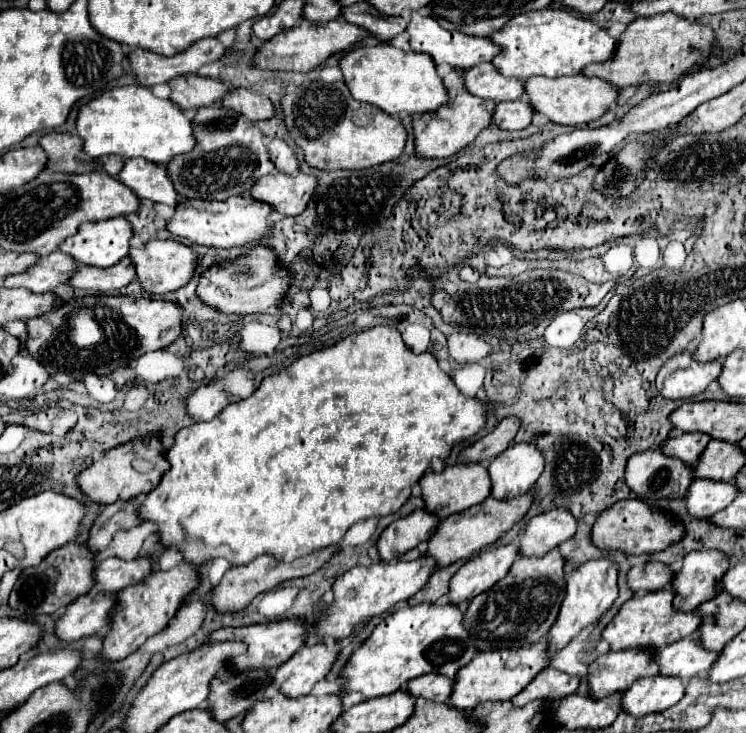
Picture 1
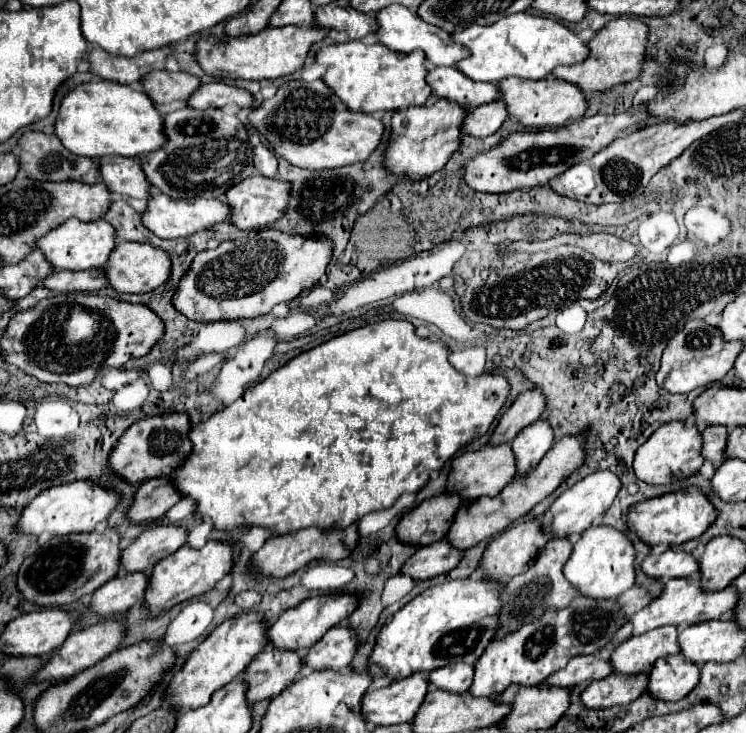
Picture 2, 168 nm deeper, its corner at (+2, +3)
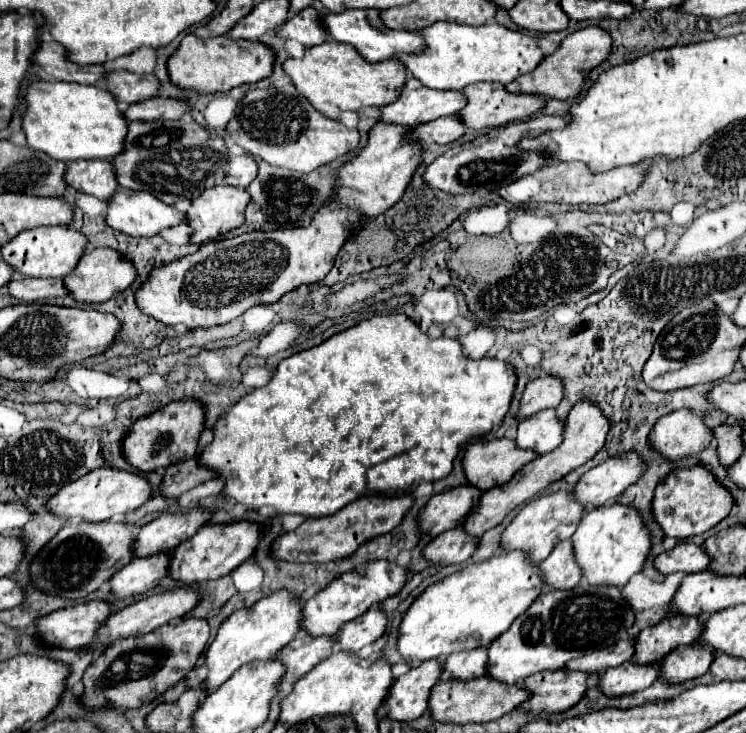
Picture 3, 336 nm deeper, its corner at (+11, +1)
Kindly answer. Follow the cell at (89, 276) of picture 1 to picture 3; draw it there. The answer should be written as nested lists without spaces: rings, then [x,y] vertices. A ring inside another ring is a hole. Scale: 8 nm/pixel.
[[[12,278],[8,282],[8,294],[20,302],[40,302],[52,296],[66,296],[66,286],[62,280],[52,278]]]

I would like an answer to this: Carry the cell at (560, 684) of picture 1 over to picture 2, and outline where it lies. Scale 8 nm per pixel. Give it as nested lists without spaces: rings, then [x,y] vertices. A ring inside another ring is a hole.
[[[577,656],[577,658],[571,658],[571,662],[565,668],[553,672],[543,684],[573,688],[581,682],[601,680],[609,674],[611,674],[611,666],[607,660],[597,660],[595,656]]]

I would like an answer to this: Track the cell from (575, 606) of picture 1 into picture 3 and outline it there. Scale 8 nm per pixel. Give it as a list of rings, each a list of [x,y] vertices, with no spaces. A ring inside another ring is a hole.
[[[614,502],[610,506],[598,506],[596,510],[586,512],[572,536],[572,544],[574,558],[592,586],[604,584],[604,580],[612,586],[624,586],[634,574],[642,572],[652,550],[652,536],[636,508]]]

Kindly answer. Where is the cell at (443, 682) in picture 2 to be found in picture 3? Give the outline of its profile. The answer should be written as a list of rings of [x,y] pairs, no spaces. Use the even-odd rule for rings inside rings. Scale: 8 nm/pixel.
[[[478,648],[476,652],[456,652],[442,662],[444,678],[472,680],[478,676],[486,676],[486,664],[488,664],[486,648]]]

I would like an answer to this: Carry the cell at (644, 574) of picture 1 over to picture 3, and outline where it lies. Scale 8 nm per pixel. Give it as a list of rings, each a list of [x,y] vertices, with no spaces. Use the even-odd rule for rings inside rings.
[[[680,542],[672,550],[660,554],[656,558],[656,568],[662,574],[672,574],[672,572],[700,572],[706,570],[710,564],[710,556],[704,546]]]

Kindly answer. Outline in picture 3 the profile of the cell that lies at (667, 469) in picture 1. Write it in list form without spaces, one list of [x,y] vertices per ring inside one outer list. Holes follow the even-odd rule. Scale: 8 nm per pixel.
[[[680,408],[668,416],[662,416],[658,422],[656,422],[656,428],[650,432],[650,442],[656,450],[660,450],[664,456],[668,456],[670,460],[678,460],[678,458],[684,458],[684,456],[692,456],[696,452],[702,452],[710,446],[712,442],[712,428],[706,426],[704,422],[704,416],[700,414],[694,414],[692,410],[688,408]]]

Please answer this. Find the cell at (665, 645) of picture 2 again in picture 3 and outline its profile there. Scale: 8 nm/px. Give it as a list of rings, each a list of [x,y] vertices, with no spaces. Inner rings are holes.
[[[666,616],[654,626],[648,626],[636,638],[636,654],[632,658],[634,664],[652,664],[658,662],[660,656],[672,652],[680,644],[692,644],[700,636],[700,618],[696,616]]]

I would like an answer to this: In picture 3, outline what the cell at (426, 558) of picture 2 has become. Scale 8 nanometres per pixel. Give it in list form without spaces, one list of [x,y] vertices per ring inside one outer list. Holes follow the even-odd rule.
[[[456,528],[456,530],[448,530],[448,532],[436,536],[424,548],[424,556],[434,562],[462,564],[472,556],[472,552],[476,552],[478,544],[480,544],[480,538],[468,536],[468,532],[464,532],[464,528]]]

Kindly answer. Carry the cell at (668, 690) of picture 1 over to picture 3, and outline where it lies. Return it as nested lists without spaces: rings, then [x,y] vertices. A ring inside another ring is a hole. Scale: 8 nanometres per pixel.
[[[694,642],[694,644],[680,646],[662,658],[660,678],[670,684],[698,678],[710,668],[714,656],[716,656],[716,650],[708,648],[708,644]]]

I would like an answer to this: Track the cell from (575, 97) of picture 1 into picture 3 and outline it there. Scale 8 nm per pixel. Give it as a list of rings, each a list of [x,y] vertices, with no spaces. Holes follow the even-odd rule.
[[[480,82],[480,84],[470,84],[468,88],[462,90],[468,104],[464,106],[464,112],[458,112],[460,120],[464,120],[464,124],[470,130],[484,130],[484,128],[496,128],[496,126],[506,126],[514,120],[522,120],[530,114],[534,114],[536,110],[540,110],[546,100],[532,96],[532,94],[510,94],[504,92],[502,84],[492,84],[492,82]]]

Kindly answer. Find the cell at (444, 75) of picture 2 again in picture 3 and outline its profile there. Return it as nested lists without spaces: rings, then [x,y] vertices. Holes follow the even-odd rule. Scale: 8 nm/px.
[[[410,78],[400,92],[400,98],[388,106],[380,108],[380,120],[386,124],[418,126],[440,116],[452,116],[460,112],[466,104],[462,92],[454,90],[432,90],[420,84],[416,78]]]

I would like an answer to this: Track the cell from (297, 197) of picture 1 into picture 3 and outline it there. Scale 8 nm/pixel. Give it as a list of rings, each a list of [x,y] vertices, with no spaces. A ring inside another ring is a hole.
[[[218,184],[216,188],[208,188],[208,192],[202,192],[198,198],[190,202],[190,208],[186,212],[186,224],[192,228],[190,244],[202,244],[212,238],[218,238],[238,226],[244,224],[244,210],[250,202],[250,196],[244,188],[234,188],[226,184]]]

